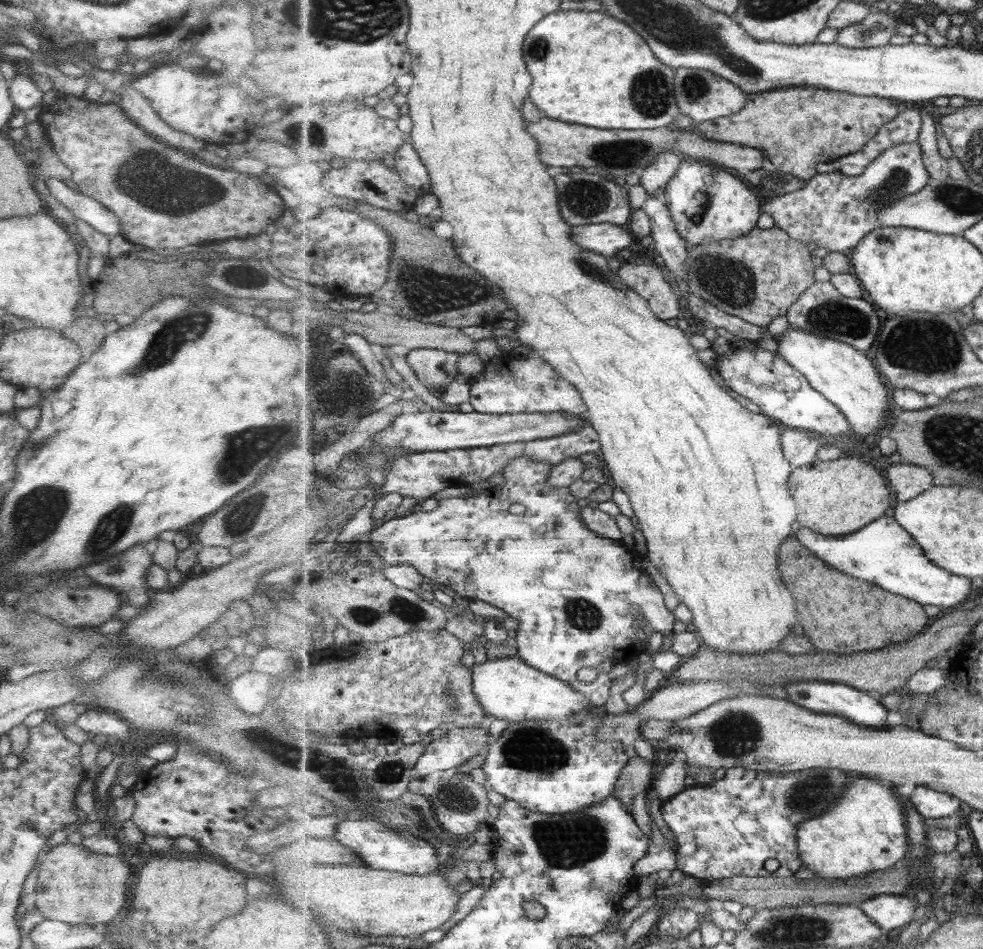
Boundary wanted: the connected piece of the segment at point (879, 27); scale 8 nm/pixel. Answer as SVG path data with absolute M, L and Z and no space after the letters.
M874 9L865 20L841 29L835 44L845 48L881 48L889 45L891 37L897 34L899 23L887 11Z

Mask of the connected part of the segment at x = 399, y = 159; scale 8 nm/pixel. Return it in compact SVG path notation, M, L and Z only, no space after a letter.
M411 142L404 144L394 156L395 168L405 183L418 191L420 190L422 194L431 192L428 168L423 164L420 154Z

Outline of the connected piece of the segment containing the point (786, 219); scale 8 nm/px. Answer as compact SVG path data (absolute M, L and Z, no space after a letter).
M920 142L903 143L888 148L859 176L849 176L837 170L834 173L817 173L803 188L765 199L763 211L775 219L777 227L805 247L809 242L817 242L820 248L833 253L847 252L851 248L854 250L872 230L881 226L881 210L904 196L923 190L931 179Z

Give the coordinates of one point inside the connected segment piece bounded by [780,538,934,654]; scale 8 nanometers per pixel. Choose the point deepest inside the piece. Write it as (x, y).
(841, 614)

